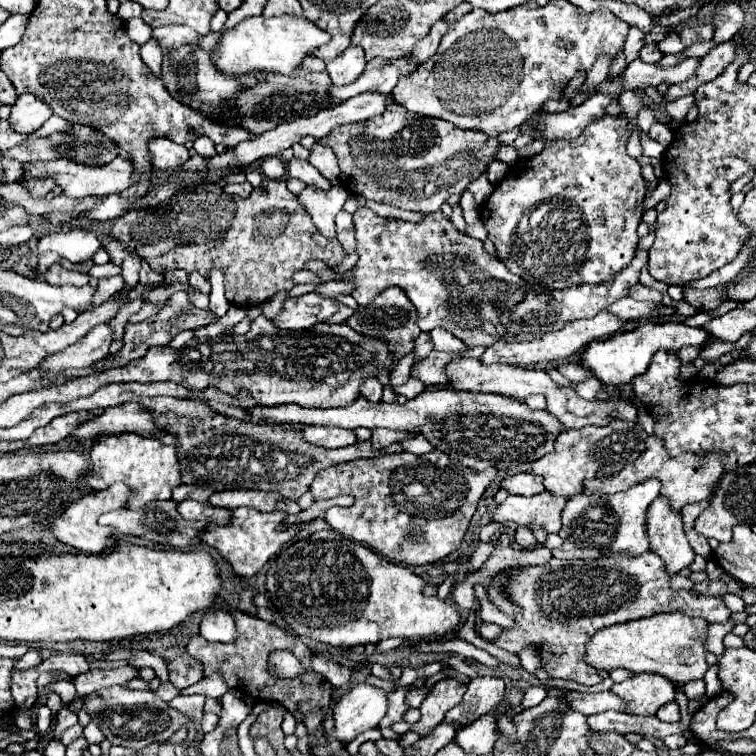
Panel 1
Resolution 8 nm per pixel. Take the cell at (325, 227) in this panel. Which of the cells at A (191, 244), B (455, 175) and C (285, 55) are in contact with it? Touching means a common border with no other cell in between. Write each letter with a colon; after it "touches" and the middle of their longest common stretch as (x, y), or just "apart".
A: touches (312, 220)
B: touches (345, 188)
C: apart

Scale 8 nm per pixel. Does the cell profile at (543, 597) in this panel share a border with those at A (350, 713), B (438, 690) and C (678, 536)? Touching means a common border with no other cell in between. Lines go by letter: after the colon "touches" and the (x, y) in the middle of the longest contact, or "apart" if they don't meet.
A: apart
B: apart
C: touches (663, 561)

